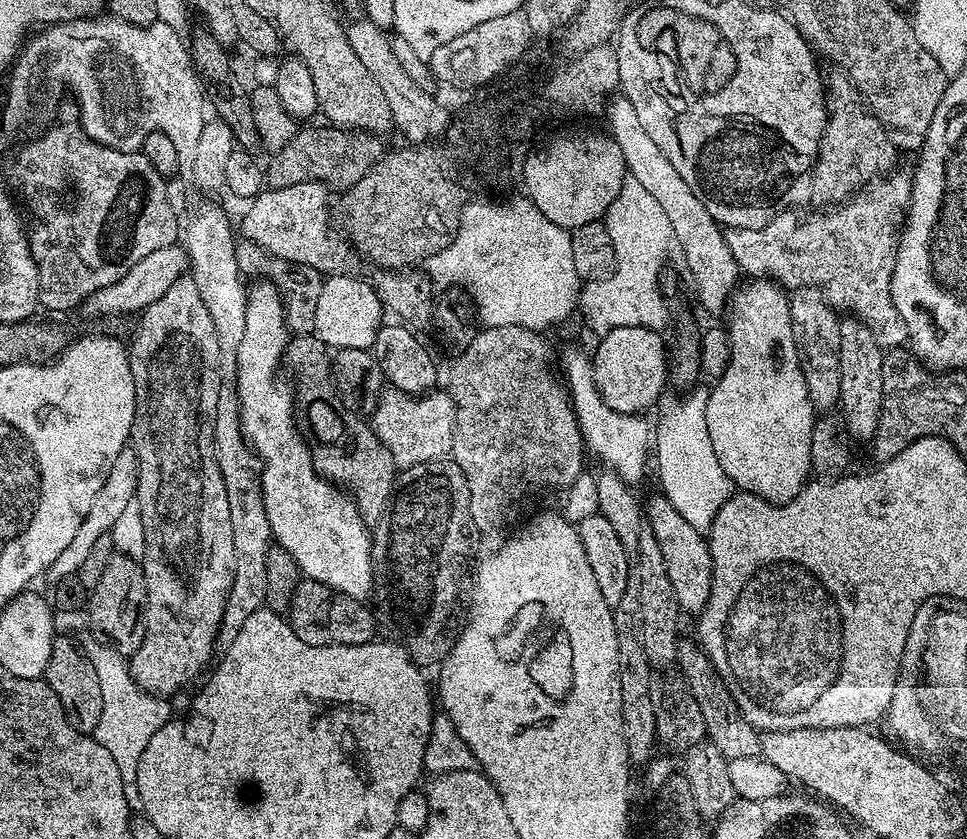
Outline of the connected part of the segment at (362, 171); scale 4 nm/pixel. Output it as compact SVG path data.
M312 126L301 127L294 138L282 146L282 150L271 153L272 161L266 164L268 188L298 186L298 182L318 182L329 190L347 190L354 186L354 182L362 182L362 178L366 178L366 174L386 154L386 147L379 135L351 132L335 126L308 127Z

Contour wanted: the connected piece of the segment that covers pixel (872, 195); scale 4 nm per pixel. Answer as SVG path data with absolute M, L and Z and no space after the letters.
M891 171L887 178L884 178L888 180L881 179L879 183L865 184L859 192L845 200L842 206L833 207L831 210L789 210L780 212L769 224L758 230L727 229L724 237L741 273L752 278L767 278L785 290L816 289L832 309L851 314L863 322L876 335L876 341L881 348L896 350L907 345L906 322L902 322L902 314L898 314L898 306L894 306L892 297L892 275L896 265L896 245L912 197L912 172L896 171Z

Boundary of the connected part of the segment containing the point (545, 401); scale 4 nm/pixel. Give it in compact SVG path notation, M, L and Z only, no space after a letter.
M498 326L497 328L481 327L473 336L469 344L463 345L460 357L456 360L456 365L452 368L452 388L450 395L456 407L456 425L454 426L454 438L452 439L451 459L455 460L462 474L466 478L466 486L470 490L470 518L472 528L488 532L491 528L496 528L512 512L515 504L523 502L527 496L532 496L535 492L544 492L547 488L568 488L581 479L580 462L582 460L582 434L579 424L576 423L576 413L570 407L569 397L565 389L556 385L556 380L539 364L536 360L548 360L552 356L552 348L548 345L547 335L541 334L535 328L523 328L522 326Z

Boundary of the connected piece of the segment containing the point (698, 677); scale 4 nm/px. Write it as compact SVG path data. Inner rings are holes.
M695 647L679 649L678 664L684 667L682 673L686 681L686 687L692 693L692 697L698 702L698 710L702 712L704 719L704 731L707 739L712 739L711 747L719 752L725 761L734 758L750 758L760 756L761 733L752 727L752 723L744 717L744 713L736 705L733 693L724 689L725 681L721 679L711 661L703 651ZM693 648L693 649L692 649ZM696 651L696 652L695 652Z

